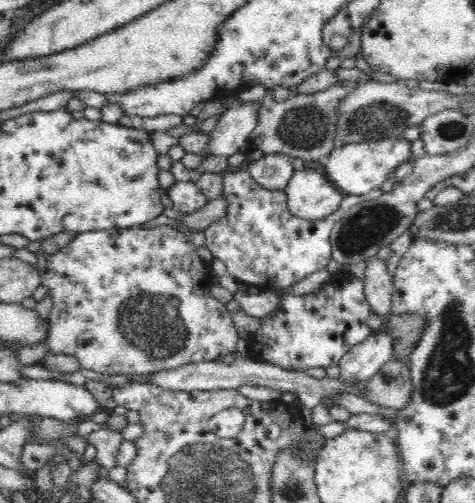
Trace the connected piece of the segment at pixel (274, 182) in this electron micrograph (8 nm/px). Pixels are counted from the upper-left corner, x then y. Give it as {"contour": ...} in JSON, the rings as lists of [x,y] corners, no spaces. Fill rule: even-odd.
{"contour":[[[282,153],[263,155],[257,161],[252,161],[248,172],[262,187],[283,190],[295,172],[291,161],[290,156]]]}

